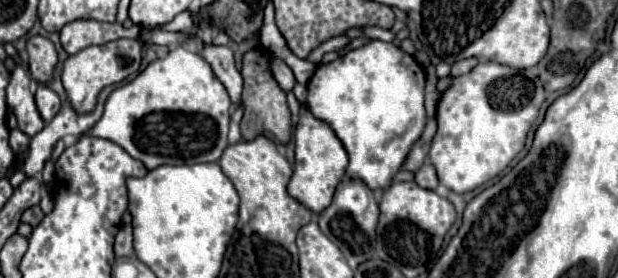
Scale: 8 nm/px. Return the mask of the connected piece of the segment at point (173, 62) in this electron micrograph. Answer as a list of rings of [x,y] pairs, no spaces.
[[[176,47],[168,53],[166,59],[156,59],[150,63],[134,81],[114,89],[106,101],[102,119],[88,133],[118,143],[134,159],[142,161],[146,169],[156,169],[160,165],[208,163],[218,161],[228,145],[226,135],[230,123],[230,105],[230,97],[224,85],[214,77],[210,65],[200,55],[186,51],[184,47]]]

